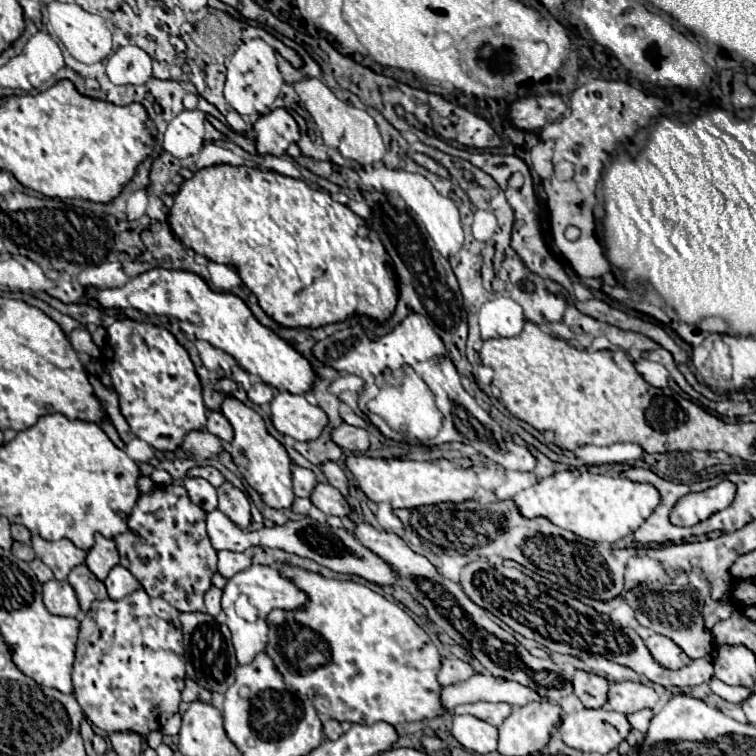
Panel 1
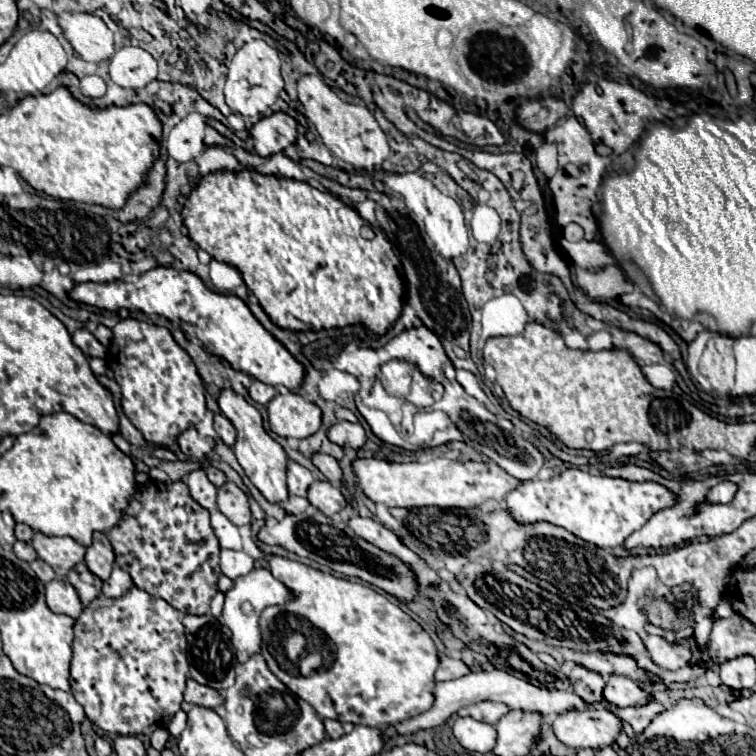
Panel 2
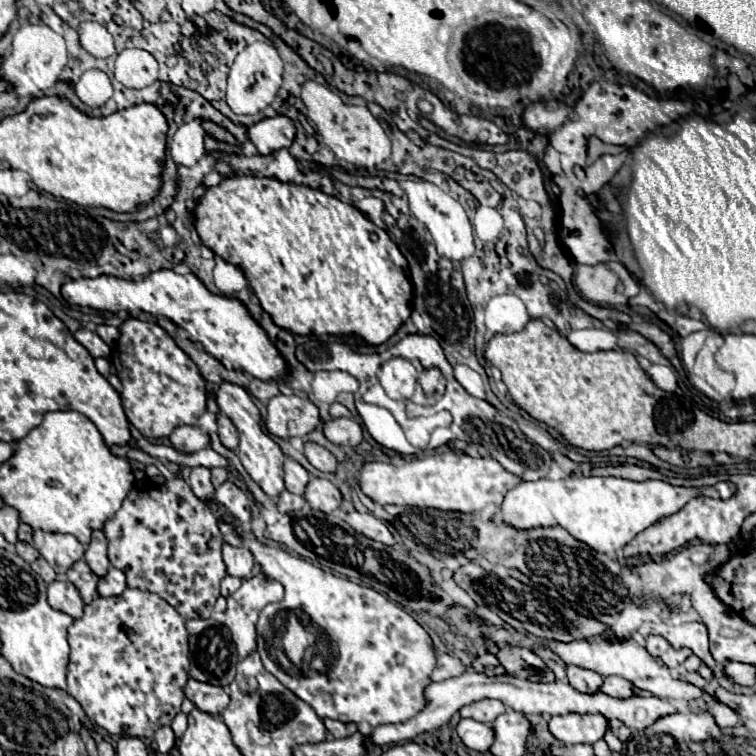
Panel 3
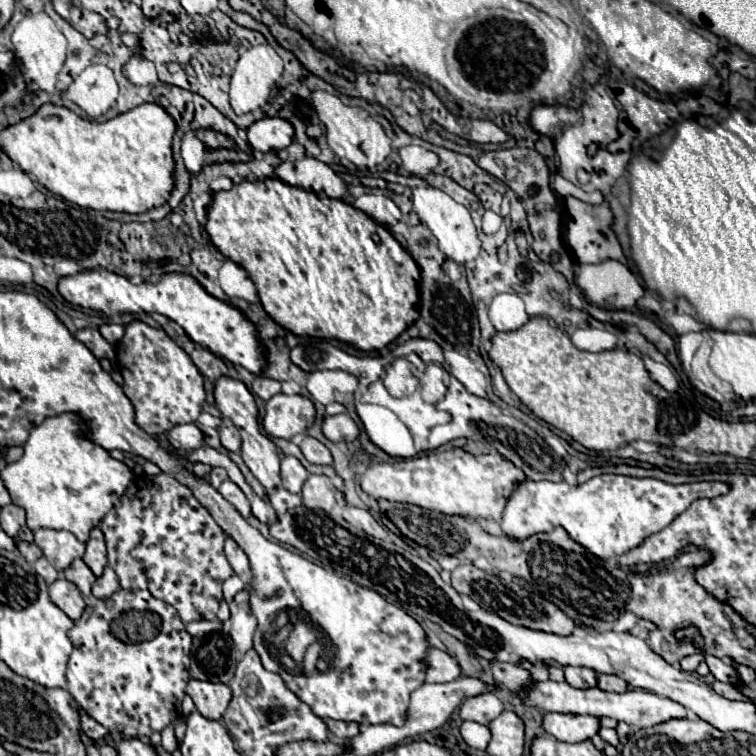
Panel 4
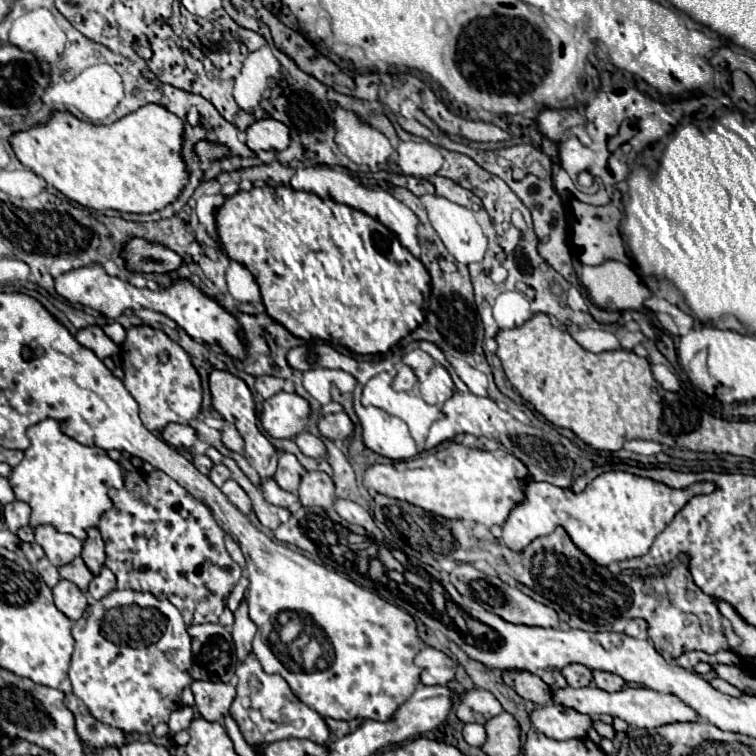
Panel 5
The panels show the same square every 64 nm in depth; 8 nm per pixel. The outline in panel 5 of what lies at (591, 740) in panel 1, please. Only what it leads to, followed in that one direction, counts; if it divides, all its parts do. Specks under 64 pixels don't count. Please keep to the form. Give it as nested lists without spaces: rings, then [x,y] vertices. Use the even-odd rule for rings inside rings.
[[[548,704],[530,712],[532,726],[554,740],[584,738],[590,730],[590,716],[572,712],[572,708],[560,708],[560,704]]]

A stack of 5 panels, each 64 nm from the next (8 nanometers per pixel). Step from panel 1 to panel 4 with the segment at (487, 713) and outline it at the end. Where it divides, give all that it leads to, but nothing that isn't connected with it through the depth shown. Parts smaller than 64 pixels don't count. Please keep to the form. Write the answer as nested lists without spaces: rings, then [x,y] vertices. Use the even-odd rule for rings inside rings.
[[[484,692],[480,696],[470,696],[468,700],[464,700],[458,714],[462,720],[490,724],[496,716],[502,714],[502,710],[504,710],[502,702],[492,692]]]

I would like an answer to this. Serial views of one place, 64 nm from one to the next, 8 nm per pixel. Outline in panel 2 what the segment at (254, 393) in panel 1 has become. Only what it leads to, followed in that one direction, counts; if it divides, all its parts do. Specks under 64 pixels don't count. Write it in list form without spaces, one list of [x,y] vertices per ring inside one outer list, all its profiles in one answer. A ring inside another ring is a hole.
[[[252,380],[252,386],[250,386],[248,392],[250,392],[252,400],[258,402],[258,404],[268,404],[278,394],[278,390],[274,386],[268,386],[268,384],[260,382],[260,380]]]

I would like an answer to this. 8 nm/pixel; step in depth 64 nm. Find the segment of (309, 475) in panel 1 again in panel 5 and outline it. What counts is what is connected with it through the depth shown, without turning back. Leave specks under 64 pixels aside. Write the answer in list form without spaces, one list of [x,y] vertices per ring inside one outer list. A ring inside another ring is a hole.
[[[282,452],[280,460],[278,460],[278,470],[276,470],[276,476],[274,476],[276,484],[282,490],[294,494],[298,491],[300,476],[302,476],[302,466],[296,460],[296,456],[288,454],[288,452]]]

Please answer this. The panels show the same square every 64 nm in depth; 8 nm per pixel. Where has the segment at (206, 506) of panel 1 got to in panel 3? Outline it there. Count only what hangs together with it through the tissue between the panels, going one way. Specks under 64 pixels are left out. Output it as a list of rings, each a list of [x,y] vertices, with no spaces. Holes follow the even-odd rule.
[[[204,466],[192,468],[192,472],[190,472],[190,486],[192,486],[194,494],[200,500],[204,500],[204,502],[212,500],[214,498],[214,486],[210,482],[210,468],[204,468]]]

